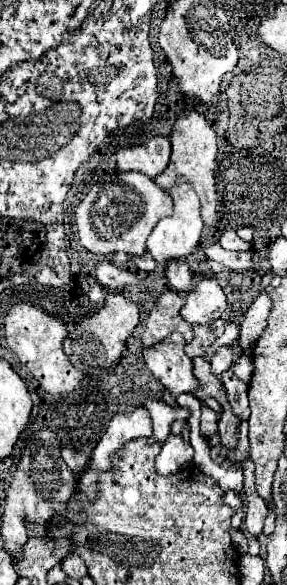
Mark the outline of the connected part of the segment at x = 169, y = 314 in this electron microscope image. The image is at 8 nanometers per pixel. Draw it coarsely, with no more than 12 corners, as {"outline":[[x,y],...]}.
{"outline":[[177,291],[159,295],[141,335],[153,347],[179,331],[187,341],[193,329],[181,317],[185,297]]}

